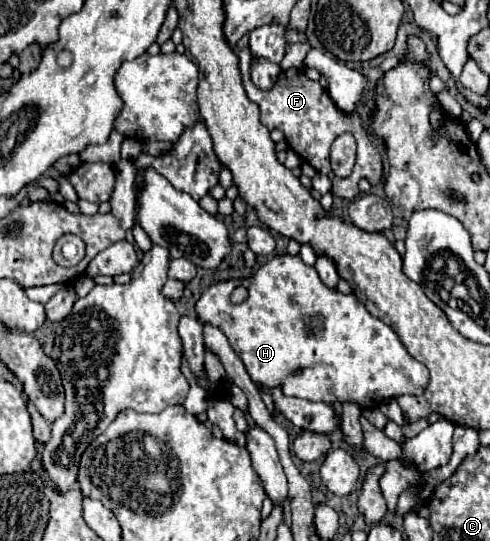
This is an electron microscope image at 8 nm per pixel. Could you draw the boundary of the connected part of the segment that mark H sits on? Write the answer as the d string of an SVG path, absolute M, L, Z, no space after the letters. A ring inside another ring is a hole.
M273 256L249 278L231 278L209 286L197 300L195 310L203 324L217 326L227 336L231 348L243 360L245 370L255 384L263 384L267 388L279 386L285 396L325 402L329 406L333 402L353 402L359 408L375 408L383 400L397 398L401 394L419 396L429 384L429 370L405 350L397 332L379 318L371 316L353 292L343 294L337 288L325 286L317 270L305 264L301 256ZM237 286L245 286L249 296L241 304L231 304L229 296Z

